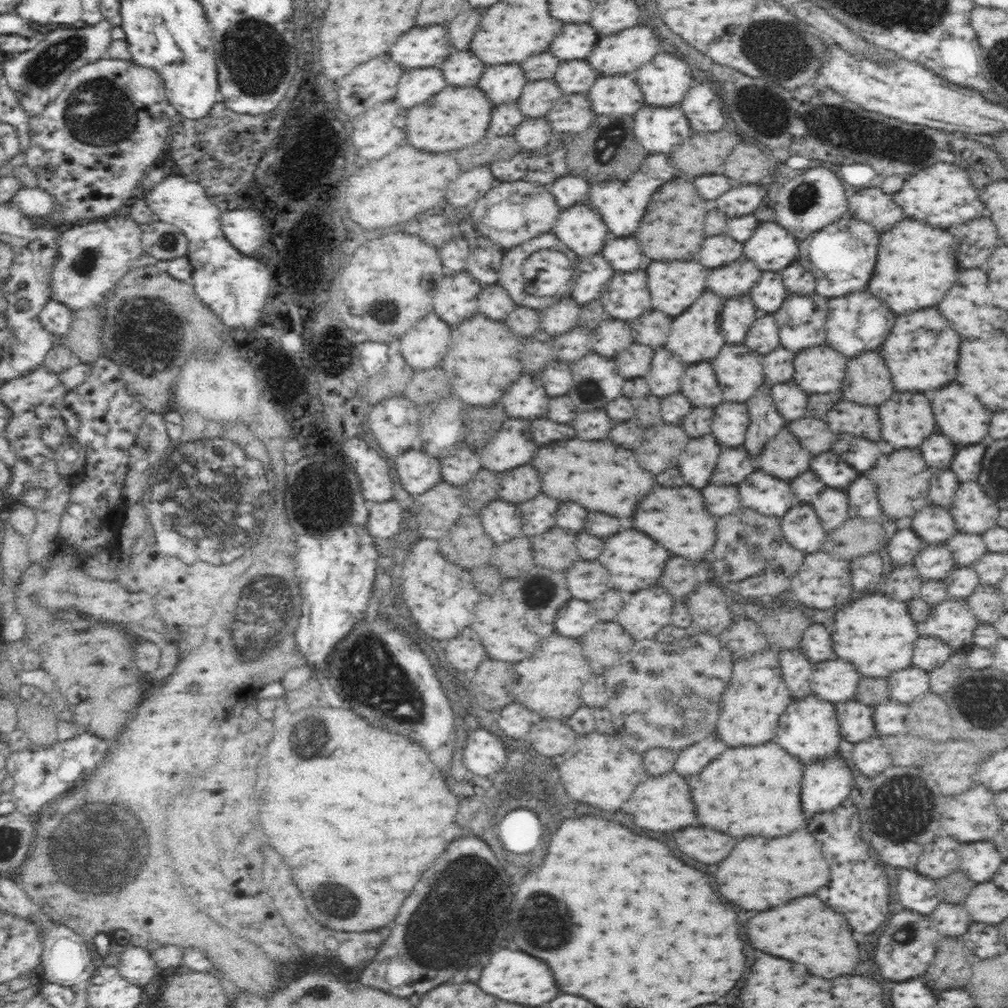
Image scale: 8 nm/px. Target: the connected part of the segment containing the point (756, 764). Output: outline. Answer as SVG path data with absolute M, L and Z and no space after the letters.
M776 742L760 746L728 748L712 760L700 774L690 776L692 800L698 820L704 826L730 832L732 836L784 836L802 828L800 782L804 764L790 756Z

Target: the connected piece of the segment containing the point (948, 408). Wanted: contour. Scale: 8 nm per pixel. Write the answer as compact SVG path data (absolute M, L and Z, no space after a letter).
M948 384L946 388L940 390L932 390L932 392L924 392L928 396L928 400L932 402L934 408L934 416L936 416L936 424L938 430L948 436L952 442L956 444L976 444L982 438L988 436L988 426L990 426L990 418L992 412L988 412L974 394L966 392L960 384Z

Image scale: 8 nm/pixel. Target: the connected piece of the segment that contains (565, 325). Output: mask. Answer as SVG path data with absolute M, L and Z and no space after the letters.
M564 298L558 304L544 308L540 312L540 324L548 334L560 334L578 324L578 314L580 314L580 306L574 300Z

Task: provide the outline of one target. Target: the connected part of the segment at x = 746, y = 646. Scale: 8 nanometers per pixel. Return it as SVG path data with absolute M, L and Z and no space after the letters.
M734 618L732 626L722 636L719 636L719 639L724 642L723 645L738 656L744 656L748 652L758 652L768 646L762 634L758 632L756 622L750 622L746 618L744 620Z

